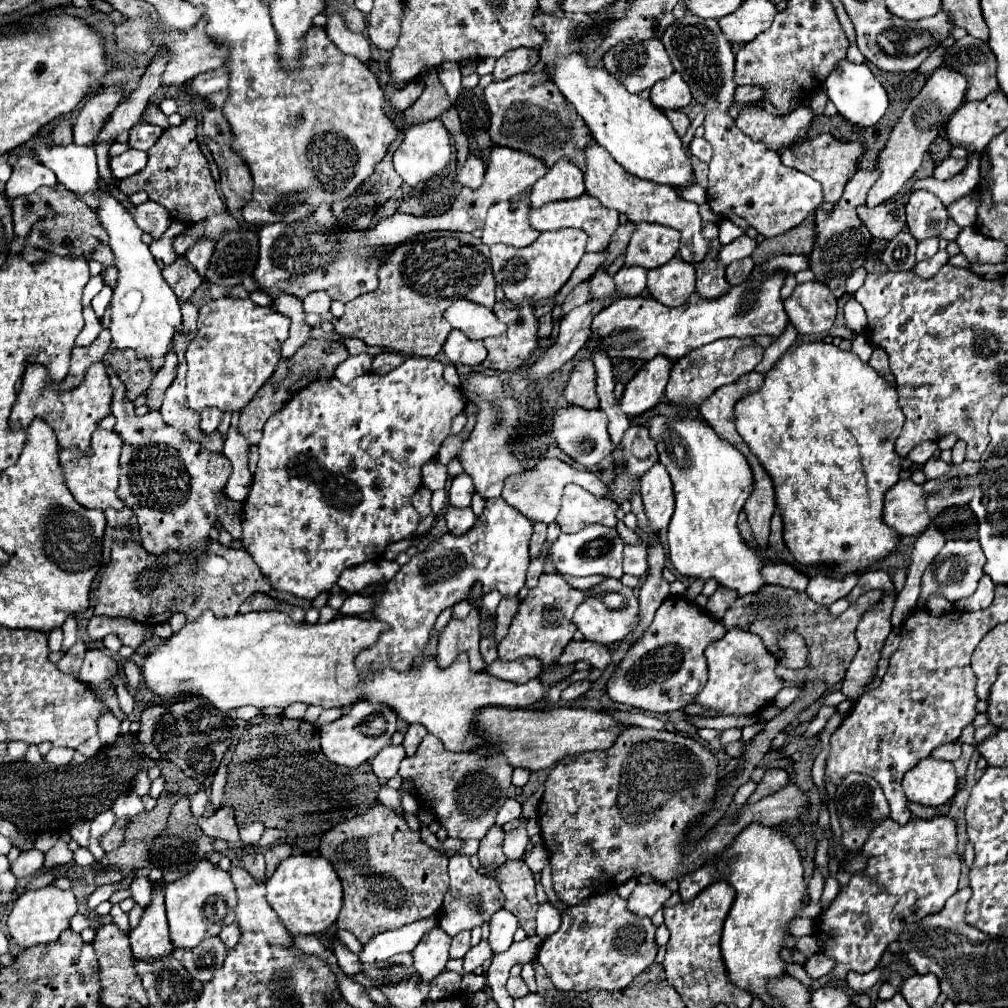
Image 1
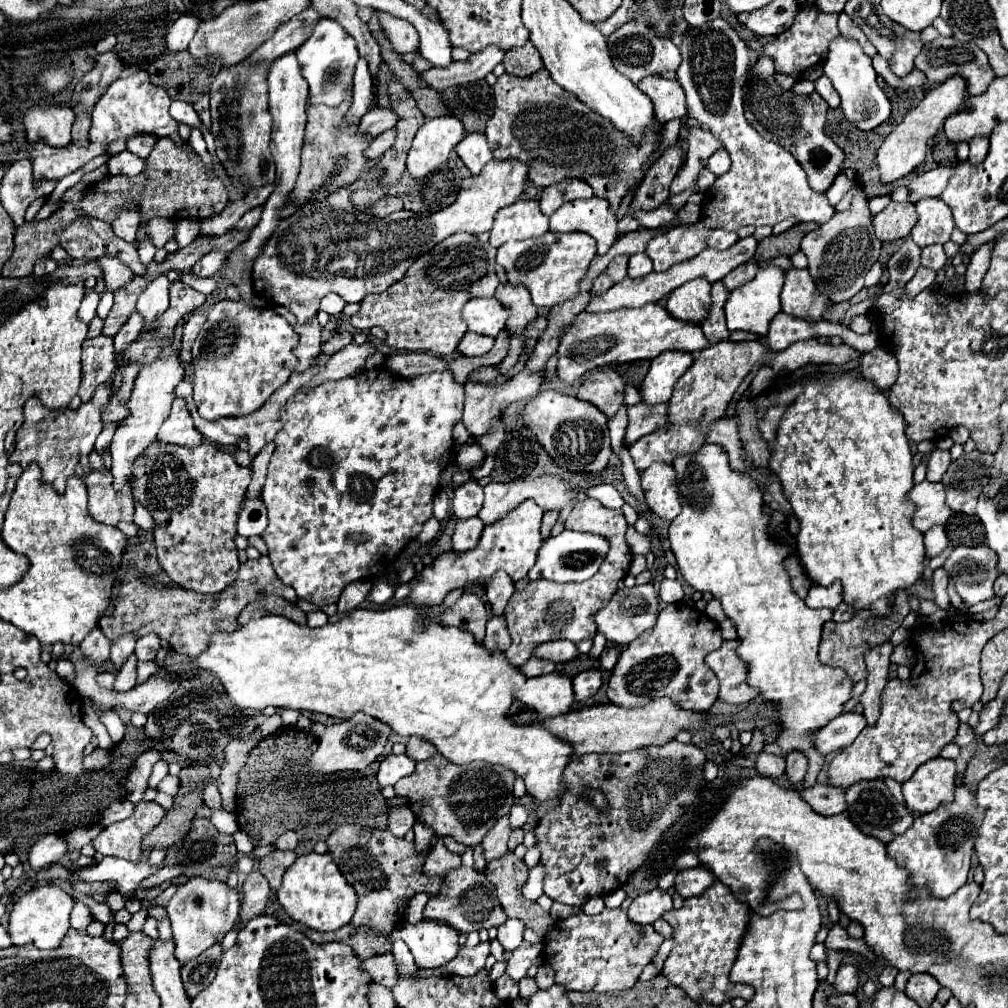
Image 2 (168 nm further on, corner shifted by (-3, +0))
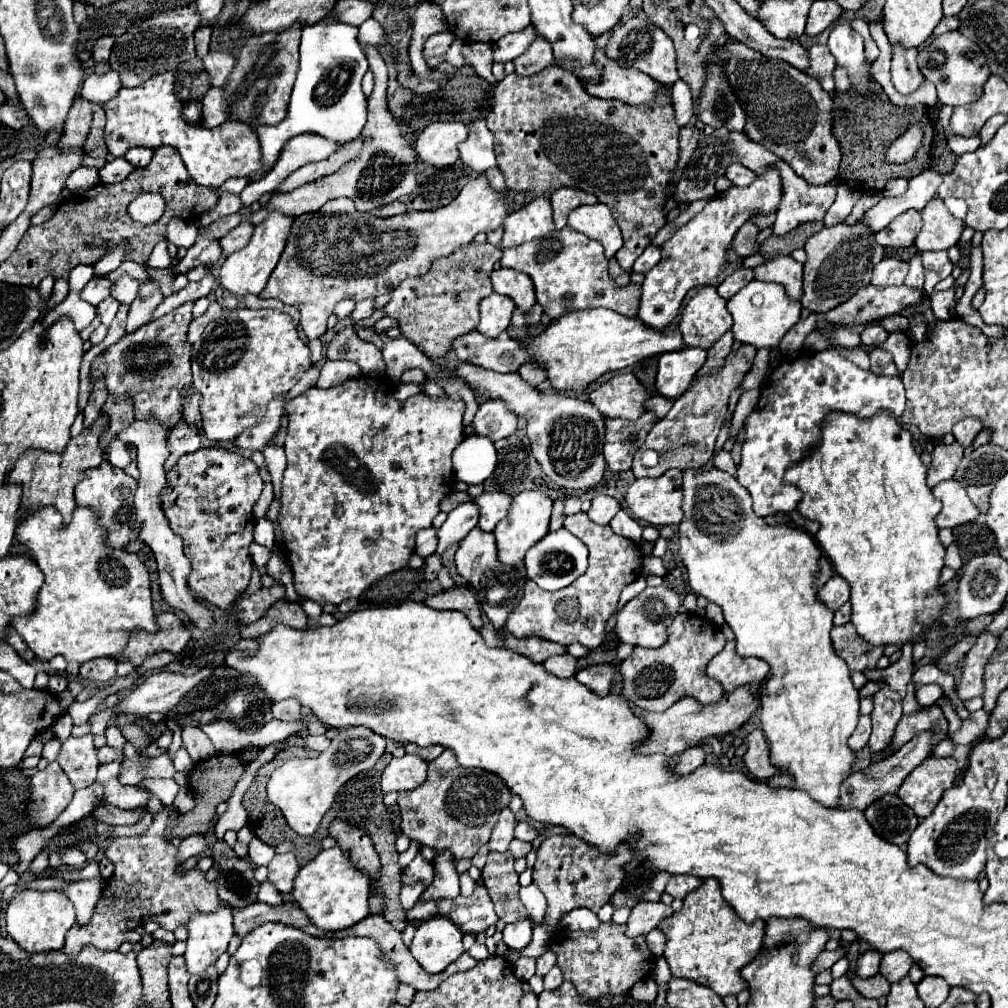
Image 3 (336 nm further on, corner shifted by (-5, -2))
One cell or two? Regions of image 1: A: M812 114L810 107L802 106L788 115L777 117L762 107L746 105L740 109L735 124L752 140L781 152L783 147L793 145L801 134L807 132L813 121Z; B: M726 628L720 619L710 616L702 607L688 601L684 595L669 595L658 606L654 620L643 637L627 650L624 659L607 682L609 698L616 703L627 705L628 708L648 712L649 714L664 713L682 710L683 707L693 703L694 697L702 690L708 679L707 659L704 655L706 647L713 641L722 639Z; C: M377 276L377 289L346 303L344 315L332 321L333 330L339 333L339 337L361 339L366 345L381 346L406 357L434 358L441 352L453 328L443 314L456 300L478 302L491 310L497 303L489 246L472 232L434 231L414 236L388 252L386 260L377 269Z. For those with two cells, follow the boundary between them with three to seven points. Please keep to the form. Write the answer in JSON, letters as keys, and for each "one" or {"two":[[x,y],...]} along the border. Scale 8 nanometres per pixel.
{"A":"one","B":"one","C":"one"}

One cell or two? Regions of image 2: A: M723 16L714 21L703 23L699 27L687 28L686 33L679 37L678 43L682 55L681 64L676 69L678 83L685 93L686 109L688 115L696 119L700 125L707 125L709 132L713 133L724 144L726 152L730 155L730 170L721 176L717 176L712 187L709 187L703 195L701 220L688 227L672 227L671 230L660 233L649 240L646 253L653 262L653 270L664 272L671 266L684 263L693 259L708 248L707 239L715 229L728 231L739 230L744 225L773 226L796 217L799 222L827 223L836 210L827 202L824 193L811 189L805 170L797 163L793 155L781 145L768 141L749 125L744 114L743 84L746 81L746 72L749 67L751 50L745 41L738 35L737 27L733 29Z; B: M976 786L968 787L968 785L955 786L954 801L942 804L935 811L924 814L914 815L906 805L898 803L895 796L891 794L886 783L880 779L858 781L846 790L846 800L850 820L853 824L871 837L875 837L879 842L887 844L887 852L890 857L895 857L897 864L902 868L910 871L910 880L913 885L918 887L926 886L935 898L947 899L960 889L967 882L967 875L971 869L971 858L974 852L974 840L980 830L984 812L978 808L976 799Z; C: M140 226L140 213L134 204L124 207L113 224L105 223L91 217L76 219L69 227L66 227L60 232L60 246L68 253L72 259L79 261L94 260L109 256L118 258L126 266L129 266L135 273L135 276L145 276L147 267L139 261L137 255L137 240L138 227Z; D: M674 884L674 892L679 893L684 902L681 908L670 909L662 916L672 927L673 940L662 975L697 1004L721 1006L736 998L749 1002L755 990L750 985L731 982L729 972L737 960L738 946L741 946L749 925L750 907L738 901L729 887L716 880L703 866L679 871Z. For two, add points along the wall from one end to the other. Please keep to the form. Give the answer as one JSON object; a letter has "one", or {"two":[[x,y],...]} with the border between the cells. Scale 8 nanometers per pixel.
{"A":"one","B":{"two":[[915,815],[910,827],[905,832],[897,834],[887,844]]},"C":{"two":[[112,224],[112,230],[120,238],[126,242],[136,242]]},"D":{"two":[[716,880],[699,894],[683,899]]}}

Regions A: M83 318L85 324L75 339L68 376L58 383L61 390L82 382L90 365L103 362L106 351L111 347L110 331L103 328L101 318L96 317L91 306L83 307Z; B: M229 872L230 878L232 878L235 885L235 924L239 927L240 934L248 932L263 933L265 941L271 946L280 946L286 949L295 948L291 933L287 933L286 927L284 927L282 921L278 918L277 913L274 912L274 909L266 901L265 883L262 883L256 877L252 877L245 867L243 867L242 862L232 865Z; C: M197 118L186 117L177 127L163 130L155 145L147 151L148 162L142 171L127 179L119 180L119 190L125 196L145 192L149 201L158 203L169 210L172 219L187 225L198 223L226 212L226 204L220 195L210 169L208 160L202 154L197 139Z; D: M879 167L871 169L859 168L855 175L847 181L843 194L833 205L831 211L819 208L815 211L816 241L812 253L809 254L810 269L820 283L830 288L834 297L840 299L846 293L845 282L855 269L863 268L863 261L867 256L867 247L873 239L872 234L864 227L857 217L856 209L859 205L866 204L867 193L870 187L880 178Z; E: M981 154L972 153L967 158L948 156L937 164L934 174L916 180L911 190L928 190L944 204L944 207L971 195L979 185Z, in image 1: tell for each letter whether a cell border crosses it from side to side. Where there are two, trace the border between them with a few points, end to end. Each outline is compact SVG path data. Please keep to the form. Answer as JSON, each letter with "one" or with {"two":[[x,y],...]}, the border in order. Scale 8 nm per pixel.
{"A":{"two":[[102,327],[90,344],[75,346]]},"B":"one","C":"one","D":"one","E":{"two":[[967,158],[965,167],[949,178],[942,180],[931,176]]}}

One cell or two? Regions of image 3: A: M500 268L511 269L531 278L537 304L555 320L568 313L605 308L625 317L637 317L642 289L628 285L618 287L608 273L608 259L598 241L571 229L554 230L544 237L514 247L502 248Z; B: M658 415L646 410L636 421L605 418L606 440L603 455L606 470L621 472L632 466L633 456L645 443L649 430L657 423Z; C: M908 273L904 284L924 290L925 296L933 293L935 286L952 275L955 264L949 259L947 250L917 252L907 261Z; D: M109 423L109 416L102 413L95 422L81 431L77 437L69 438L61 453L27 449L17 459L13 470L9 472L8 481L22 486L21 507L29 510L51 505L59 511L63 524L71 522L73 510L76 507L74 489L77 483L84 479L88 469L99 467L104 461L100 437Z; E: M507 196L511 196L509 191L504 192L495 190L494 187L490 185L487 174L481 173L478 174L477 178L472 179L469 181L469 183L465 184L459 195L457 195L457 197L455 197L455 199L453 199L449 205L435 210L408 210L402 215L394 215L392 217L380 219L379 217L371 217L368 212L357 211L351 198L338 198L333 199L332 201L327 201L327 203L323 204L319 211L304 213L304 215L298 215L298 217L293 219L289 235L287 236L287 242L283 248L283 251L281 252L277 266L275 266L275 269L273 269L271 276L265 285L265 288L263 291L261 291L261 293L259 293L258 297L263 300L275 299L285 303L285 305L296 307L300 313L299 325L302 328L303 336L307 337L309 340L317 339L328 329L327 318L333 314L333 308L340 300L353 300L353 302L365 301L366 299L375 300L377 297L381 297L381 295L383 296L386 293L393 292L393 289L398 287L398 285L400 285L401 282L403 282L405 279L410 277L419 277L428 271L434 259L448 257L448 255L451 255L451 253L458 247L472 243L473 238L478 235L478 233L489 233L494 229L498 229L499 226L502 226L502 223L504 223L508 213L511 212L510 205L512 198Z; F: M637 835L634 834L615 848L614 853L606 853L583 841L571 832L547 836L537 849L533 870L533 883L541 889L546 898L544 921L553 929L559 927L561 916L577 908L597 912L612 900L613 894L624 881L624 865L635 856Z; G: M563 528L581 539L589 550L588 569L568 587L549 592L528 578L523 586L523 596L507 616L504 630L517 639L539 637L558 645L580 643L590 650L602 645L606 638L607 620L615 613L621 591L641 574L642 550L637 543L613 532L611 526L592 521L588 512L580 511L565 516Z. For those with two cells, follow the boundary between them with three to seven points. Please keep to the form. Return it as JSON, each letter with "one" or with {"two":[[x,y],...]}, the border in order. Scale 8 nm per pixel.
{"A":"one","B":"one","C":{"two":[[920,253],[923,268],[923,289]]},"D":"one","E":"one","F":"one","G":"one"}

